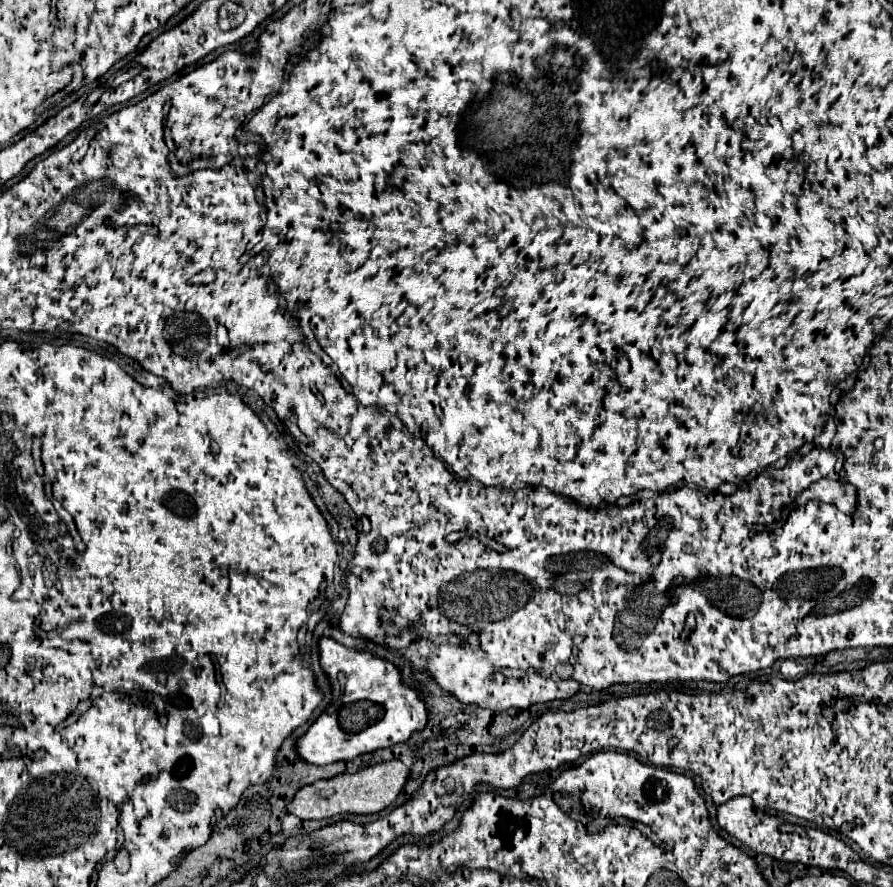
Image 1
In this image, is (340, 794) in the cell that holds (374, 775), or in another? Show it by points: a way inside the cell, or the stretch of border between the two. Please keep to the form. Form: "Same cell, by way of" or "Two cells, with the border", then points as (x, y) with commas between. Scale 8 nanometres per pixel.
Same cell, by way of (355, 782)

